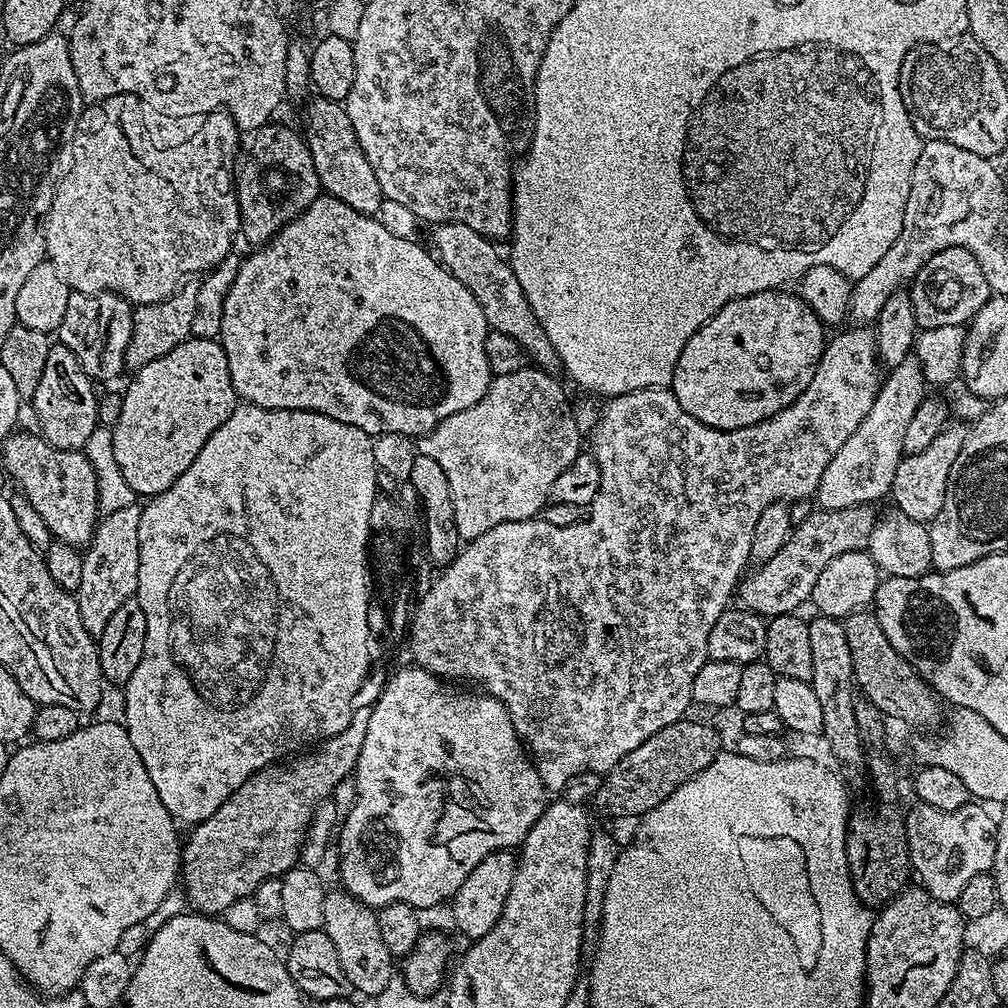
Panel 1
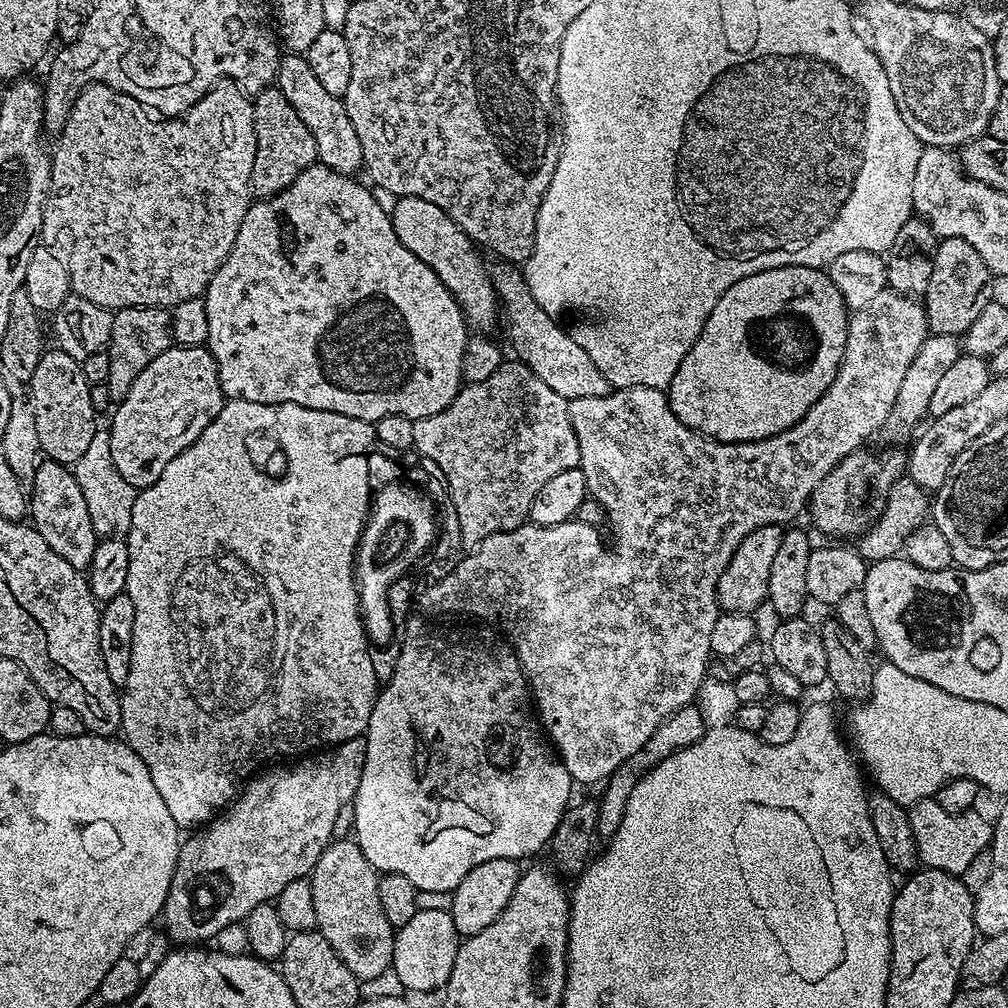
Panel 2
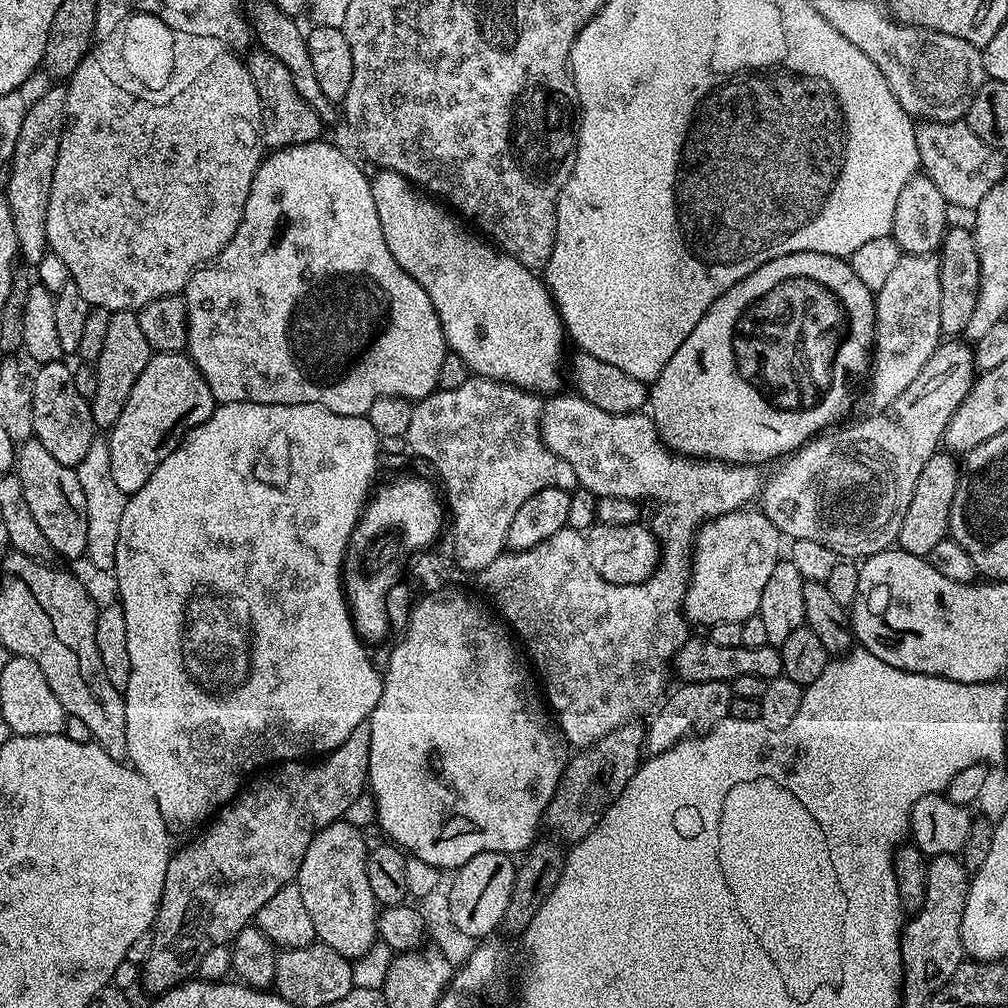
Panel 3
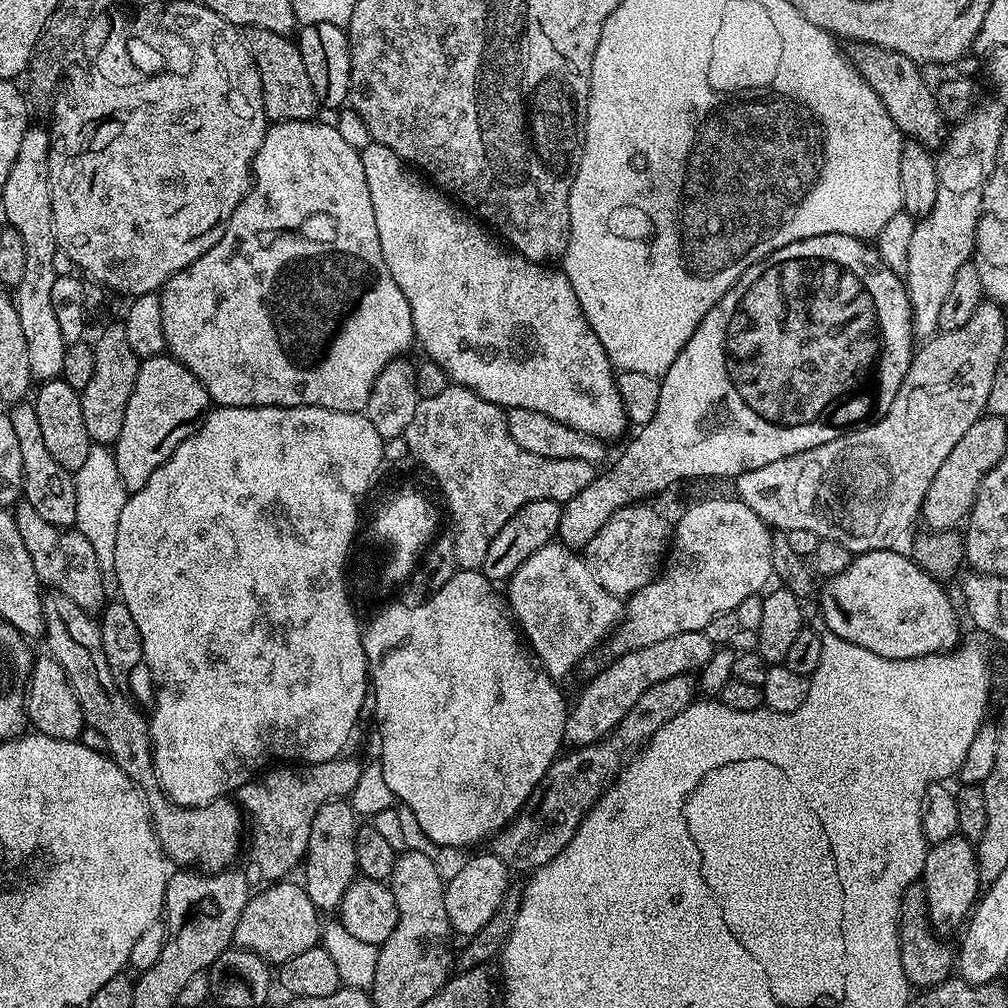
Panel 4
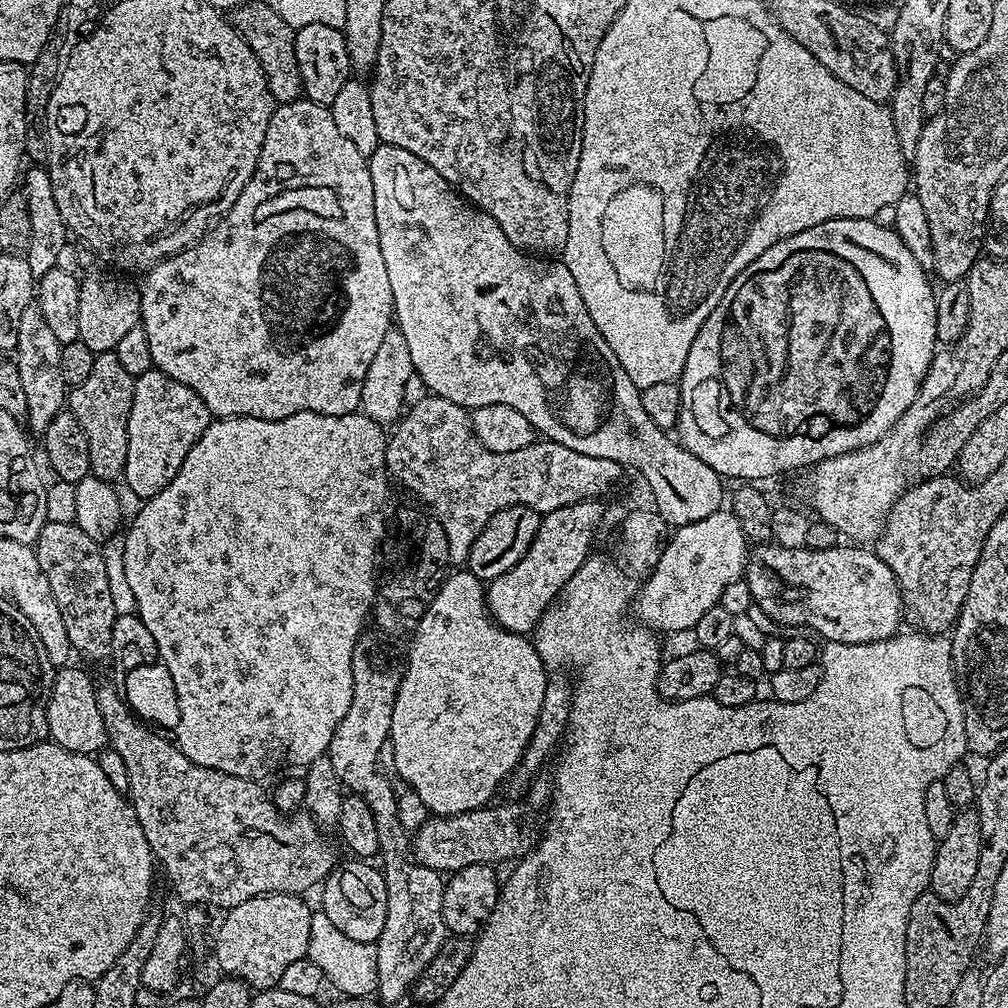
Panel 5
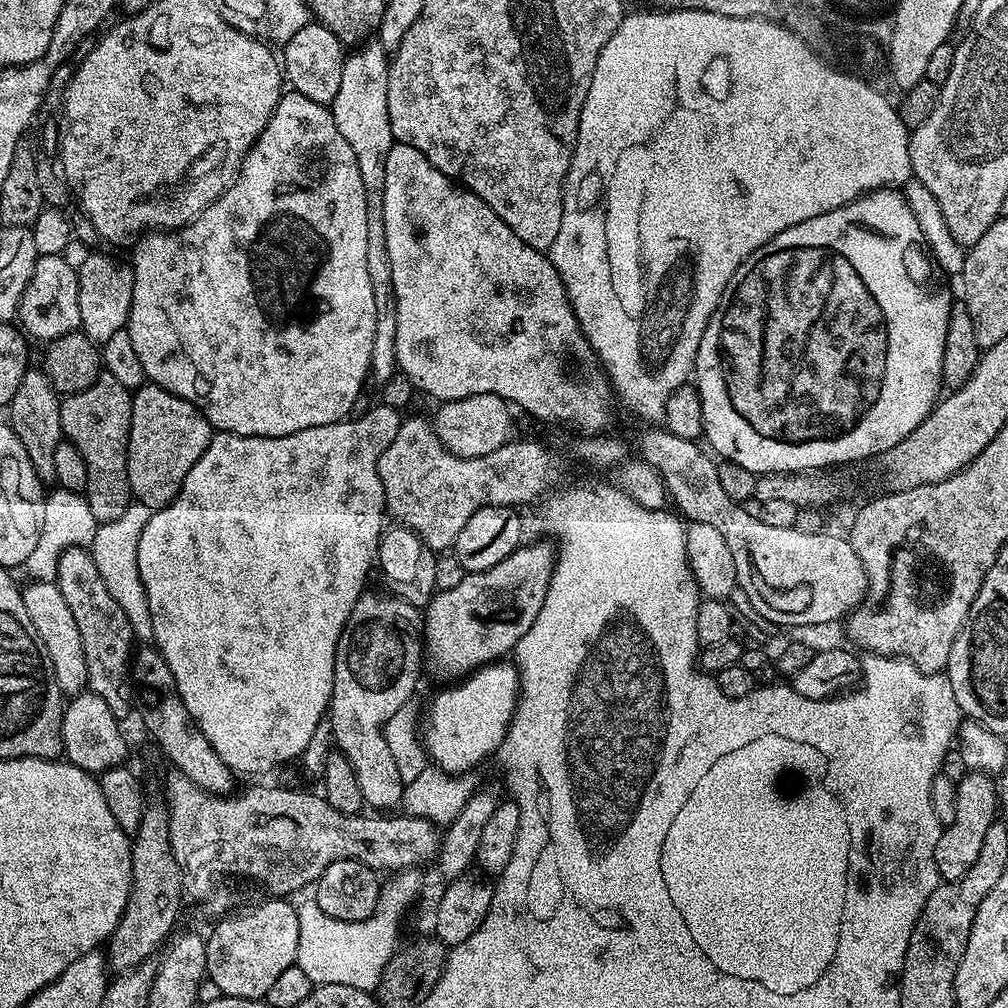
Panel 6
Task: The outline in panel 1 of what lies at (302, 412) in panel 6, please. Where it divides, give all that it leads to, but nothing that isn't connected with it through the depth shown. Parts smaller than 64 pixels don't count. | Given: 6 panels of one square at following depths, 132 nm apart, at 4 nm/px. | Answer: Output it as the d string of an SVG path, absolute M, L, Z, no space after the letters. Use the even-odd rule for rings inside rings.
M321 194L300 216L280 229L272 240L241 259L238 274L226 294L226 302L222 306L222 330L218 339L230 366L230 382L237 397L260 408L317 412L338 422L358 426L358 430L373 438L382 434L406 434L419 438L450 418L450 414L458 414L458 410L474 406L474 402L486 394L493 378L490 362L486 362L486 338L490 331L486 314L482 314L478 298L474 298L474 294L470 294L470 290L466 290L466 286L462 286L454 274L447 272L425 245L424 248L391 232L380 218L362 216L358 210L346 206L346 202Z

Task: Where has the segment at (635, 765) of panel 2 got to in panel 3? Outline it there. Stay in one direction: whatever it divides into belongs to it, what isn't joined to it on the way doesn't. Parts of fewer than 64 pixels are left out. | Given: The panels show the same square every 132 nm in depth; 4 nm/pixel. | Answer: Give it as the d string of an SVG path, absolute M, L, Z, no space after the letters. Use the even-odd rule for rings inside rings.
M729 681L683 683L664 698L655 709L652 722L648 722L644 735L644 747L648 756L657 756L670 750L680 740L687 740L693 734L709 732L718 722L729 719L728 710L733 700Z

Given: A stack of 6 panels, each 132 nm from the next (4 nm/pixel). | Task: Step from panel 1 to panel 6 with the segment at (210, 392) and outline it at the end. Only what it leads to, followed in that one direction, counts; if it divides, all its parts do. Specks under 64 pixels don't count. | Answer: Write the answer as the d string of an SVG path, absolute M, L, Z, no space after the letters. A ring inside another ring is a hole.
M145 382L132 392L132 421L128 439L128 477L133 497L151 510L165 508L178 494L190 466L202 458L214 429L186 398Z

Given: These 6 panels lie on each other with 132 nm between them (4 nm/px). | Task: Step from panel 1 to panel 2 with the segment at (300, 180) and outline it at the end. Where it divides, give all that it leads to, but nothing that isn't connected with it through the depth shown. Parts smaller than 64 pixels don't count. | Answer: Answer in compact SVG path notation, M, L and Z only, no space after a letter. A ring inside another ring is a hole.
M269 86L253 99L255 118L255 160L251 171L253 193L260 198L275 196L297 177L297 174L317 161L314 136L286 96L275 86Z

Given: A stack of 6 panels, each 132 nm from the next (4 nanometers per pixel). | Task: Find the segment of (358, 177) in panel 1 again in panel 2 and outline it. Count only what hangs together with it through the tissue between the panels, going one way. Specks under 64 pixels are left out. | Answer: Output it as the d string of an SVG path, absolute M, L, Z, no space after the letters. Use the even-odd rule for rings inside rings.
M285 55L281 59L274 84L286 96L290 106L298 112L298 117L302 118L302 122L313 134L317 146L316 159L319 163L336 169L343 176L352 176L356 174L356 171L364 168L362 142L358 142L358 133L355 132L354 125L350 123L350 114L346 114L343 99L330 94L320 85L314 70L310 70L307 55Z

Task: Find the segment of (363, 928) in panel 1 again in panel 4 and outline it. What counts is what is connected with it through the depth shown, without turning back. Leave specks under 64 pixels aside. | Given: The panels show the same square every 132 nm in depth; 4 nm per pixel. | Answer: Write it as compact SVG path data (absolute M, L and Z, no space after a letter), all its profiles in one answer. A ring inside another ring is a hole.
M347 799L325 800L324 805L316 810L314 822L308 826L308 855L302 861L302 883L310 894L310 902L321 913L339 909L343 896L348 887L357 879L356 855L354 854L354 842L356 841L356 829L358 827L358 815Z

